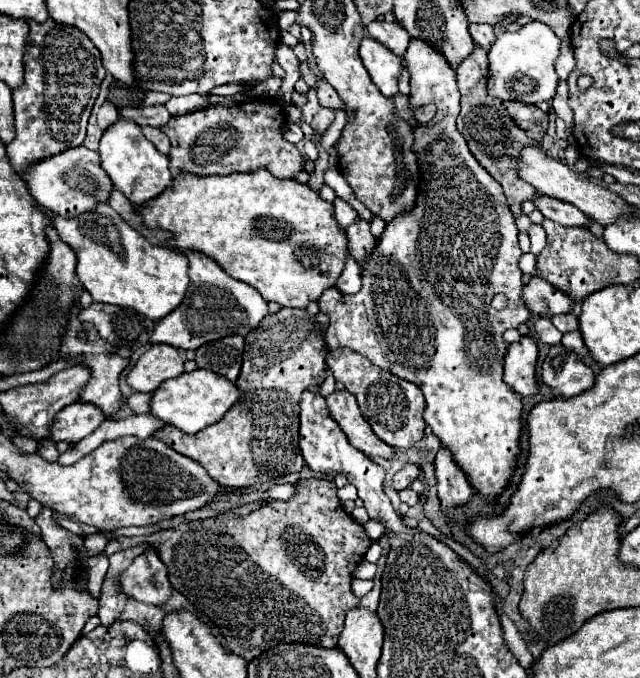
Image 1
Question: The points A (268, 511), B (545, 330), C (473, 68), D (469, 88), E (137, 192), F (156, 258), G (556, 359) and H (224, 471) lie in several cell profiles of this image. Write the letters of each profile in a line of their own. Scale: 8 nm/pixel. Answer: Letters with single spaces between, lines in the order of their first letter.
A
B
C D
E
F
G
H

